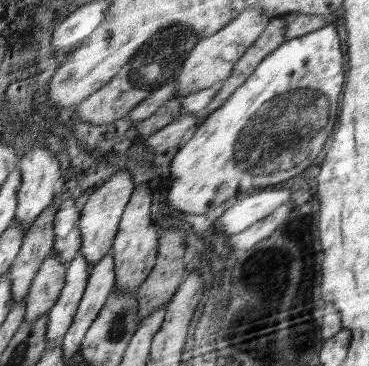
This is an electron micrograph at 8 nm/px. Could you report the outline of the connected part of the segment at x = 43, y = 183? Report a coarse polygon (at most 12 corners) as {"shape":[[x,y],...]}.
{"shape":[[38,144],[22,158],[17,220],[28,232],[50,207],[60,163]]}

